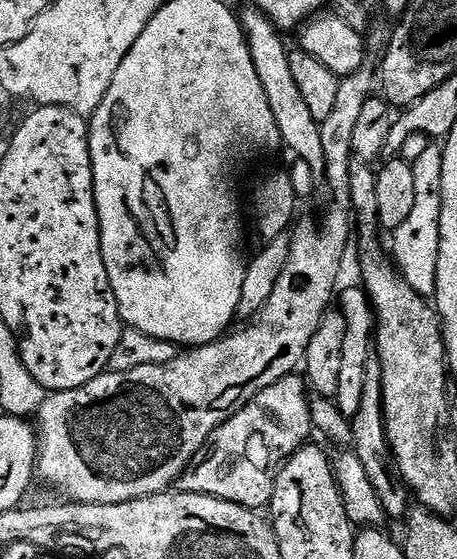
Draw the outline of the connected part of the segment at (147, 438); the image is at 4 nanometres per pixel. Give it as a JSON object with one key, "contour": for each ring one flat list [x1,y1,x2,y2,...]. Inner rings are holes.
{"contour":[[370,67,357,69,352,75,341,78,338,86,340,87,340,92,336,94,334,109,328,115,328,119,320,122,320,140,322,140,324,146,324,167,326,168,326,178,328,179,328,193,329,196,334,196,334,202,331,203,330,210,323,215,322,222,320,222,319,225,314,221,299,220,297,224,293,226,288,263,284,263,284,272,281,273,280,279,276,282,276,288,272,291,272,299,268,299,268,303,264,303,264,311,260,311,257,317,253,318,253,320,247,324,250,325,247,329,242,329,239,333,231,332,229,335,212,342,211,345,195,345,187,348,185,351,179,352,178,356,171,359,168,363,132,367,132,371,124,371,123,373,115,373,113,371,101,373,96,379,84,383,84,387,76,387,75,389,60,391,59,393,50,393,45,403,40,406,36,414,36,432,38,435,36,473,39,478,43,477,52,488,59,489,64,495,63,498,71,501,79,501,80,503,128,503,132,499,144,499,148,495,167,492,167,490,177,482,178,478,182,476,182,472,189,467,195,455,202,450,204,443,212,435,212,431,216,431,216,427,220,427,225,421,232,419,232,415,236,415,236,411,240,411,240,407,244,407,249,403,257,393,264,391,264,387,272,387,272,383,276,383,276,379,284,379,289,373,295,372,295,370,305,362,306,348,310,342,311,330,320,327,322,316,327,313,331,308,332,302,335,300,336,290,339,288,338,276,342,273,342,260,346,257,346,244,348,244,349,241,351,244,352,241,350,164,356,159,352,151,352,138,354,138,354,129,358,125,364,103,368,103,368,99,375,96,375,70,373,73],[309,309,310,322,308,325,311,330,308,328,308,325,306,329,305,321,306,312,308,312]]}

